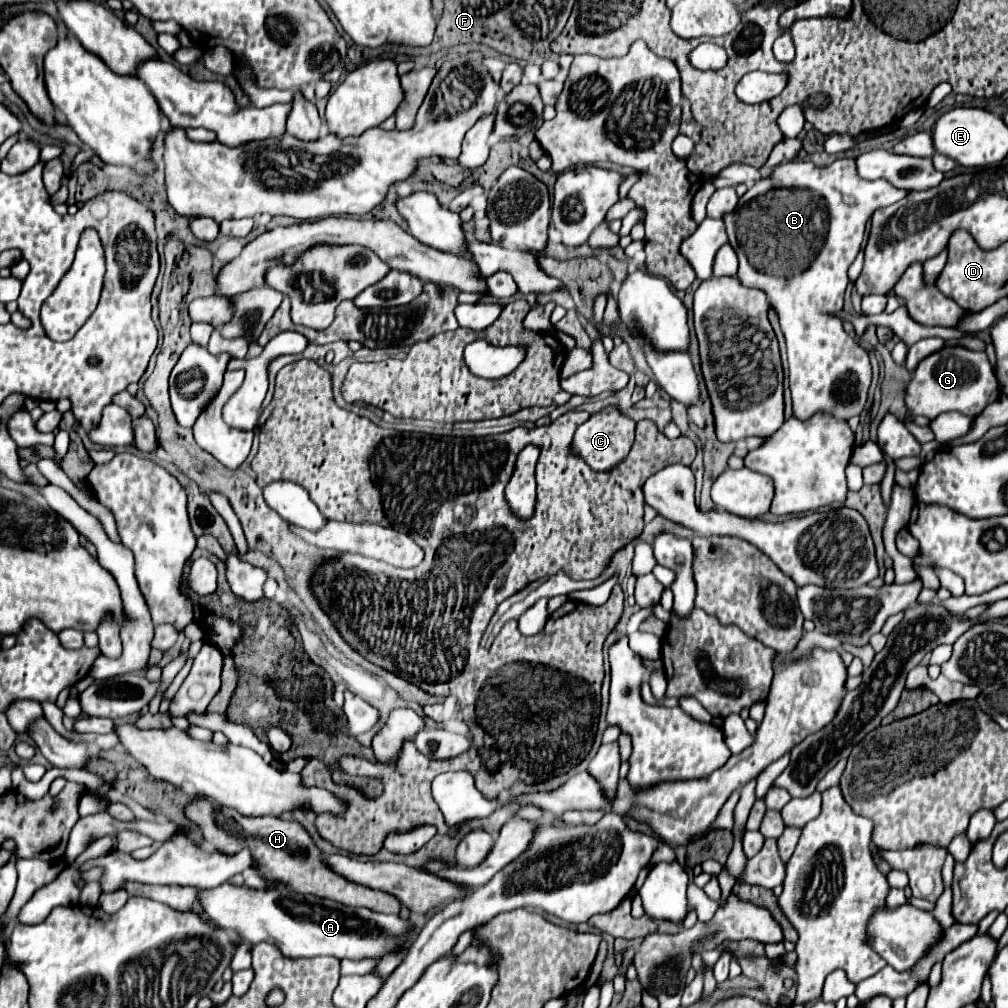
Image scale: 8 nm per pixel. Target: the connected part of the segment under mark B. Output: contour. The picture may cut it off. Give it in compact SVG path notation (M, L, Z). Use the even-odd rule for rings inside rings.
M838 159L828 167L816 167L810 161L790 161L774 169L770 179L752 185L742 197L736 213L724 217L730 245L734 247L740 269L738 279L746 287L762 289L780 317L780 327L786 337L790 389L794 417L810 419L814 413L828 413L836 419L848 421L860 415L868 403L868 389L872 381L872 367L868 351L844 331L842 319L836 315L844 309L844 291L848 287L846 271L856 259L864 241L866 221L880 207L904 199L908 191L894 189L888 181L864 181L856 175L854 159ZM824 203L828 207L828 231L824 241Z

